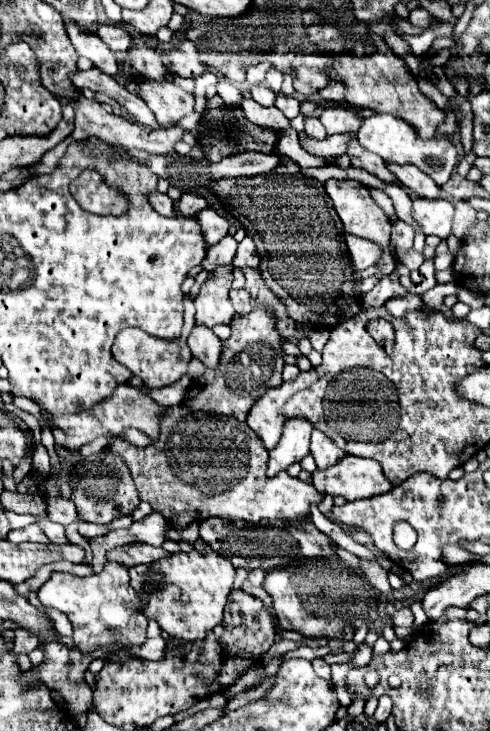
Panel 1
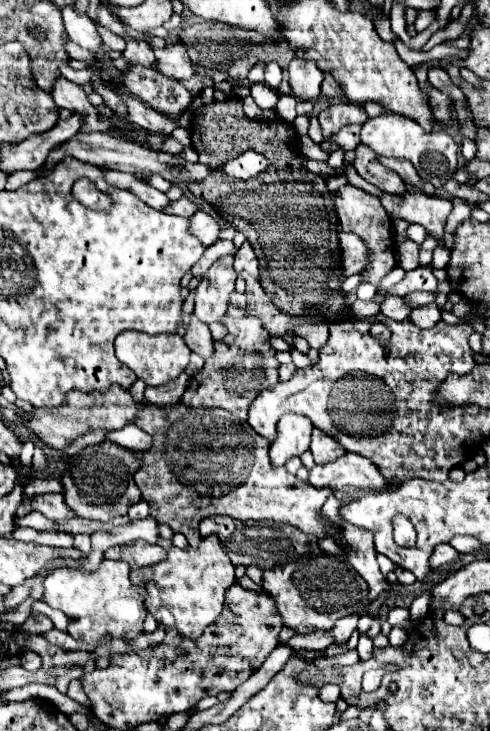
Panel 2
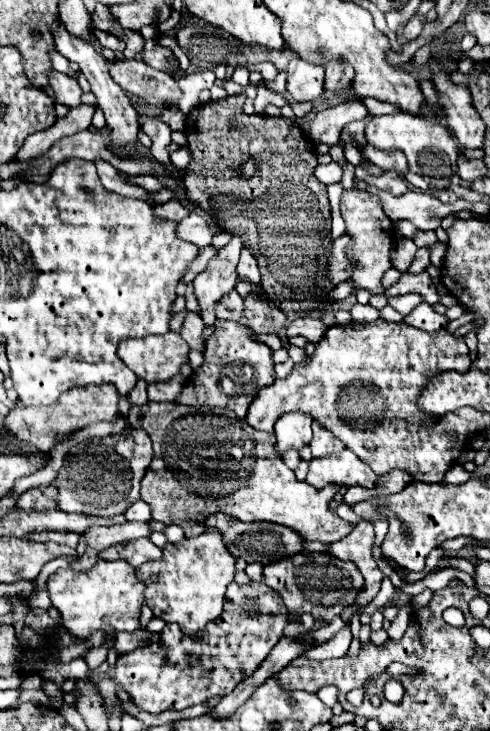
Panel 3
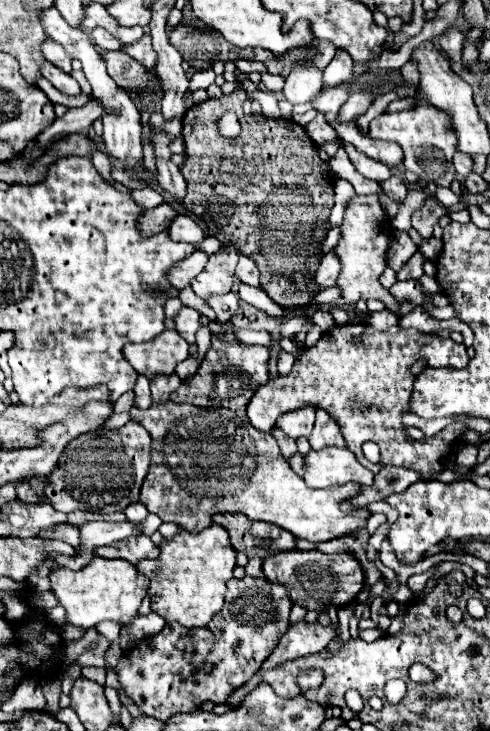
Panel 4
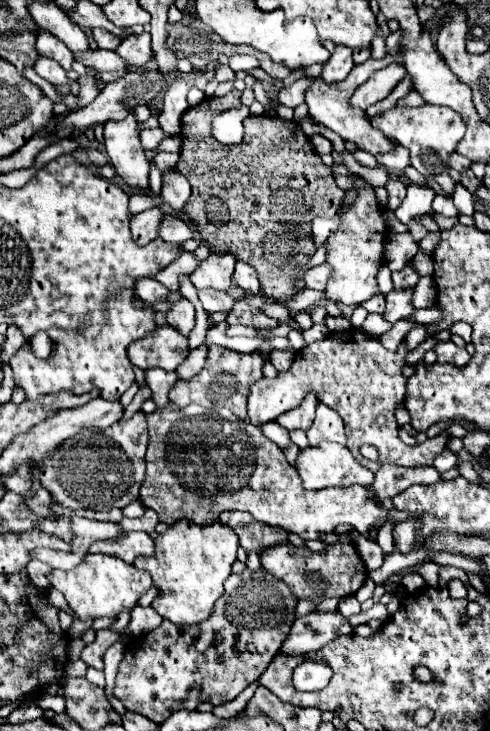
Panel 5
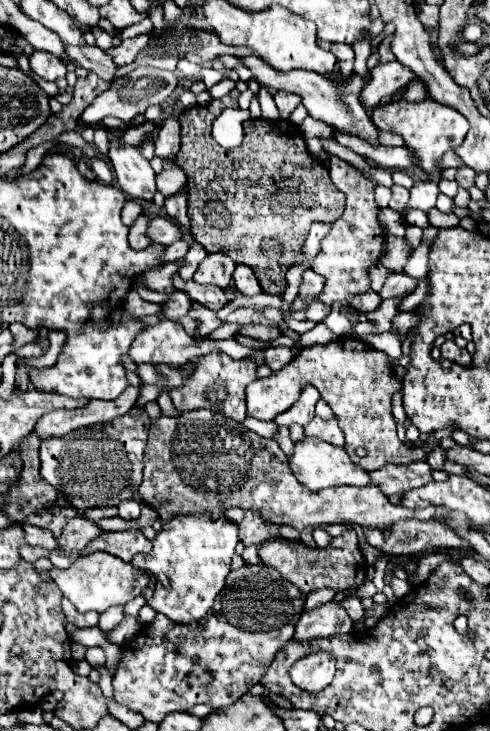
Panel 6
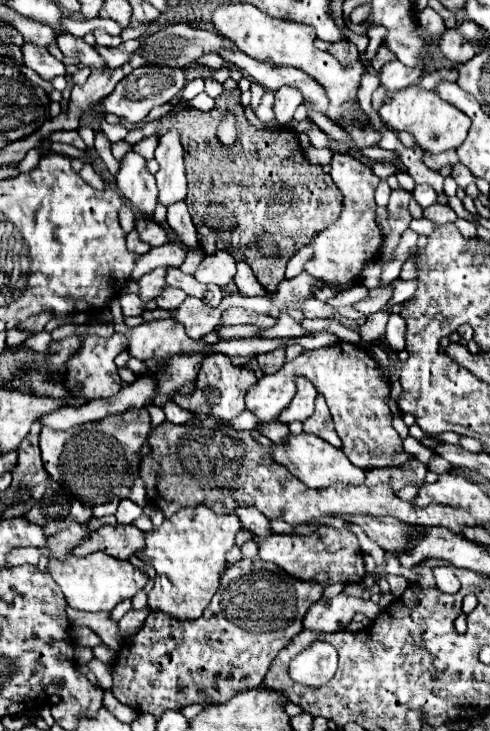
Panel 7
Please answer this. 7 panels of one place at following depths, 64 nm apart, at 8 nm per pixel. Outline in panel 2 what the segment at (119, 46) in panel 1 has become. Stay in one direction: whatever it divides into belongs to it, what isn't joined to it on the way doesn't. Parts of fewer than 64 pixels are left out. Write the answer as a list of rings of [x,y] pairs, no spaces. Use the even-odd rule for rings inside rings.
[[[98,28],[98,32],[100,32],[100,38],[104,40],[104,44],[106,44],[106,48],[108,50],[116,50],[116,52],[124,52],[124,48],[126,48],[126,40],[120,36],[120,34],[114,34],[112,30],[108,30],[108,28]]]

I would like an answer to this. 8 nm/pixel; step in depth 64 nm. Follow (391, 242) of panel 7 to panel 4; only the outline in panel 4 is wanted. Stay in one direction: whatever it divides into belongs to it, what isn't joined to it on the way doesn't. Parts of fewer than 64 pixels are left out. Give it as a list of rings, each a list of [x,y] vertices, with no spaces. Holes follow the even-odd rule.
[[[394,172],[388,180],[380,182],[380,186],[382,186],[382,190],[384,190],[388,196],[392,196],[394,200],[404,200],[406,194],[408,194],[408,188],[406,188],[406,184],[404,184],[404,180],[402,180],[402,176],[400,176],[398,172]]]

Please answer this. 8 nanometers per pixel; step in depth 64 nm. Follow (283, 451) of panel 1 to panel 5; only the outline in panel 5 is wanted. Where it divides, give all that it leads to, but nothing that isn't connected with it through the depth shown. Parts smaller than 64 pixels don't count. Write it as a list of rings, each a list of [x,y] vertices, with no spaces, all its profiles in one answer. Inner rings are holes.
[[[306,396],[304,402],[302,402],[298,408],[286,412],[284,416],[278,416],[276,422],[278,422],[282,428],[286,428],[288,432],[292,432],[292,430],[304,430],[304,432],[306,432],[306,430],[312,426],[316,404],[318,404],[316,396]]]

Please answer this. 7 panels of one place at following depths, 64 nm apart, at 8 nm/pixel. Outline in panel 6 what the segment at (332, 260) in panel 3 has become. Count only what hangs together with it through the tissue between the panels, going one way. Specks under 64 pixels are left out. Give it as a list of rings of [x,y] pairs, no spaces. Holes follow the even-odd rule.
[[[306,270],[302,276],[302,284],[300,284],[300,292],[304,298],[316,298],[322,288],[324,288],[324,278],[320,274],[316,274],[314,270]]]

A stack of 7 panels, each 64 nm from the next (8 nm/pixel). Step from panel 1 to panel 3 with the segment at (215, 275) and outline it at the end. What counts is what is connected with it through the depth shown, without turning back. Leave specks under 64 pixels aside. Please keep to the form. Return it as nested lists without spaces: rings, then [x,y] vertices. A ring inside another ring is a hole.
[[[234,236],[210,262],[200,276],[194,280],[194,294],[200,306],[200,318],[206,326],[216,322],[216,306],[224,298],[224,294],[232,292],[238,280],[236,264],[242,250],[242,238]]]

